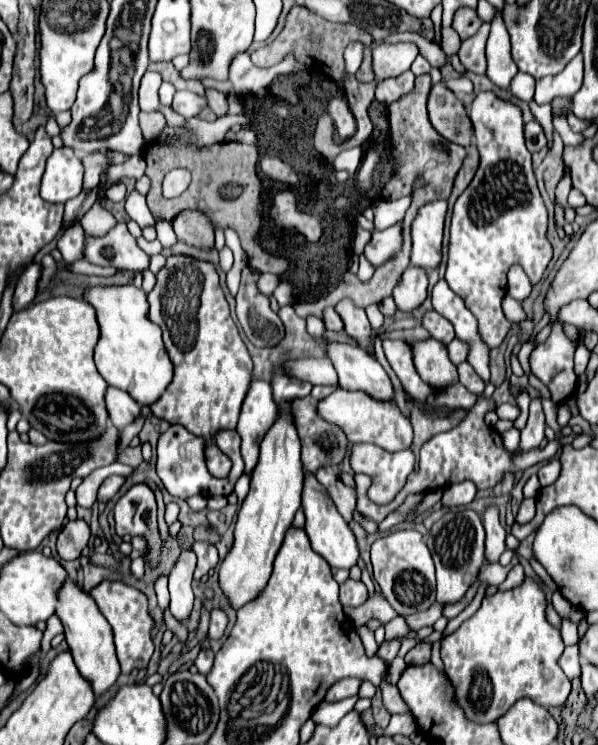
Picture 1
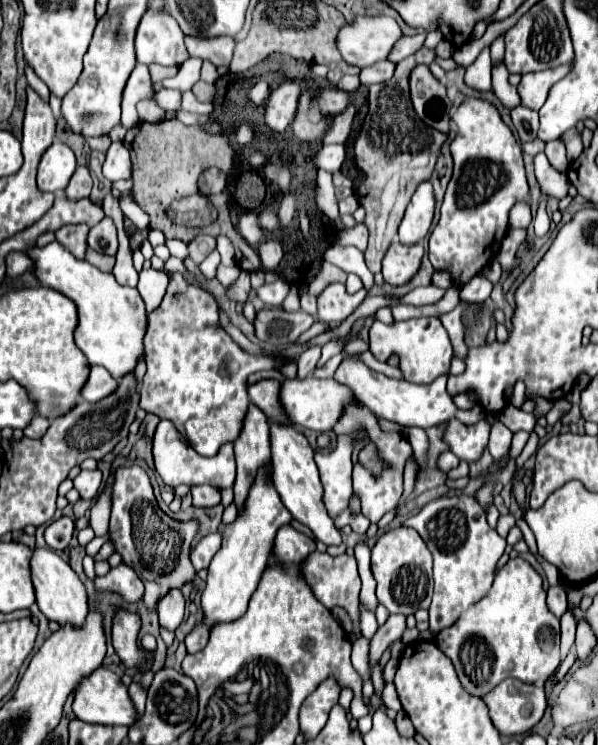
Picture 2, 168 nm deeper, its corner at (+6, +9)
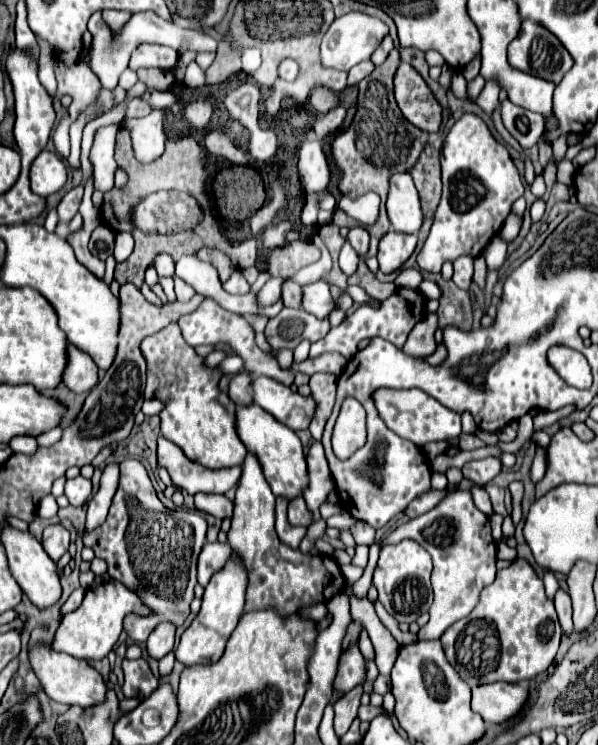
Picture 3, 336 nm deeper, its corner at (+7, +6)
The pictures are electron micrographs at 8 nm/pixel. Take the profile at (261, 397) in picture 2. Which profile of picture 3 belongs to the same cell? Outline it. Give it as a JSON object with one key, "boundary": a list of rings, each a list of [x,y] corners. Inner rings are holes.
{"boundary":[[[238,374],[230,382],[228,396],[238,404],[238,406],[250,406],[252,402],[252,376],[250,374]]]}

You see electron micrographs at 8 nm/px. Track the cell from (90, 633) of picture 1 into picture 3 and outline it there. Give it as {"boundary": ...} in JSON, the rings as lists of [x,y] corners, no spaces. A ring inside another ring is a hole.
{"boundary":[[[2,526],[2,544],[8,554],[12,576],[20,584],[22,592],[30,598],[30,602],[42,610],[54,606],[62,596],[62,584],[60,584],[56,562],[52,558],[48,558],[42,544],[30,532],[20,532],[12,526]]]}

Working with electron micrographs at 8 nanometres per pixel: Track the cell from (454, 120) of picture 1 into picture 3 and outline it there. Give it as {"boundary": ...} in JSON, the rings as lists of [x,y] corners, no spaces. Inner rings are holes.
{"boundary":[[[402,62],[394,76],[396,102],[402,114],[424,132],[438,132],[442,124],[442,106],[434,98],[424,78],[406,62]]]}

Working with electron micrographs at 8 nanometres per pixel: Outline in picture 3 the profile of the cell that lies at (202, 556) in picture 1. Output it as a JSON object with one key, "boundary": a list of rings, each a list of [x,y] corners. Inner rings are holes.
{"boundary":[[[216,540],[216,542],[204,546],[204,550],[200,552],[200,558],[198,558],[198,584],[200,586],[206,586],[210,576],[224,566],[224,562],[228,560],[228,554],[230,554],[228,542]]]}

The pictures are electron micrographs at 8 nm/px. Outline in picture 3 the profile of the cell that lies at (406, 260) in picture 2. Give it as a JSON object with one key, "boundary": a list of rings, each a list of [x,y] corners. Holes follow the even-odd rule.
{"boundary":[[[390,230],[382,240],[378,248],[378,262],[380,270],[384,274],[396,272],[404,266],[404,262],[414,254],[418,236],[416,234],[398,234]]]}

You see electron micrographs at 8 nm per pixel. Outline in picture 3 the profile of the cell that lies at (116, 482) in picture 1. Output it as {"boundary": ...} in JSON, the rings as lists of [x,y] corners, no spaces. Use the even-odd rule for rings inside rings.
{"boundary":[[[84,476],[66,480],[66,496],[72,506],[84,506],[92,496],[92,480]]]}

